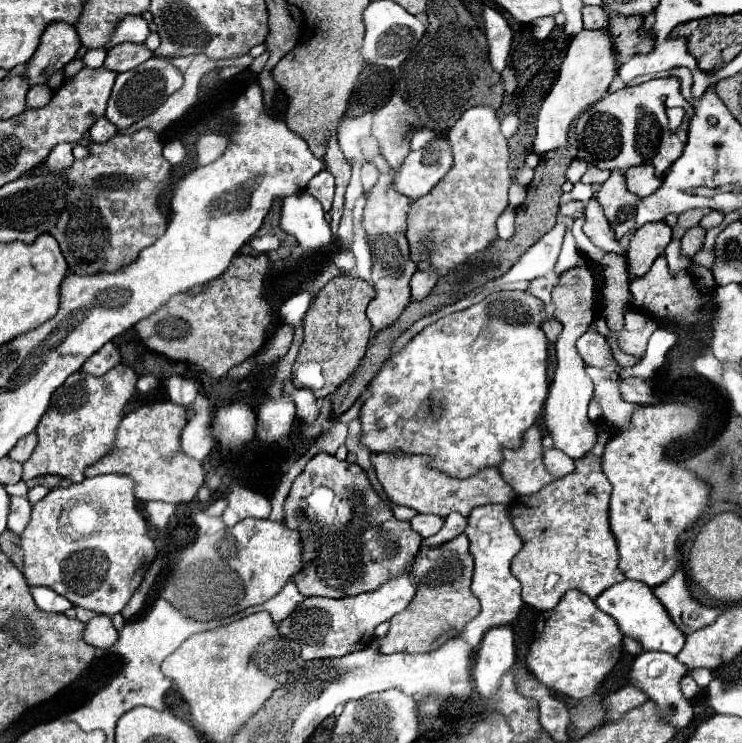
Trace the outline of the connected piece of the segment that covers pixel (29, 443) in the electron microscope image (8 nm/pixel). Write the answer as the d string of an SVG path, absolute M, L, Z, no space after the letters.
M32 432L32 434L28 434L28 436L24 436L12 450L10 450L10 458L12 460L16 460L16 462L26 462L28 458L30 458L30 454L34 452L34 448L36 448L36 434Z

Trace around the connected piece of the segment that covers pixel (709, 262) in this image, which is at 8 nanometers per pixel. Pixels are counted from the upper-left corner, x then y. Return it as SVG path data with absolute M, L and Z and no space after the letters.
M700 248L700 250L698 250L698 254L694 254L692 262L694 262L694 264L698 264L698 266L704 266L704 268L708 268L708 270L712 270L712 268L714 268L714 264L716 264L716 254L714 254L714 250Z

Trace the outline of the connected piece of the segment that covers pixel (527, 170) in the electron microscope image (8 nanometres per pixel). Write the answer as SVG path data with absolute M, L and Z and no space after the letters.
M520 166L520 168L516 170L516 174L514 174L514 180L516 180L518 184L522 184L522 186L528 186L528 184L532 182L532 176L534 176L534 168L530 168L530 166Z

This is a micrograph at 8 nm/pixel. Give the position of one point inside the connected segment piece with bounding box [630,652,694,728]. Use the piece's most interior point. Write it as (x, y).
(657, 673)

